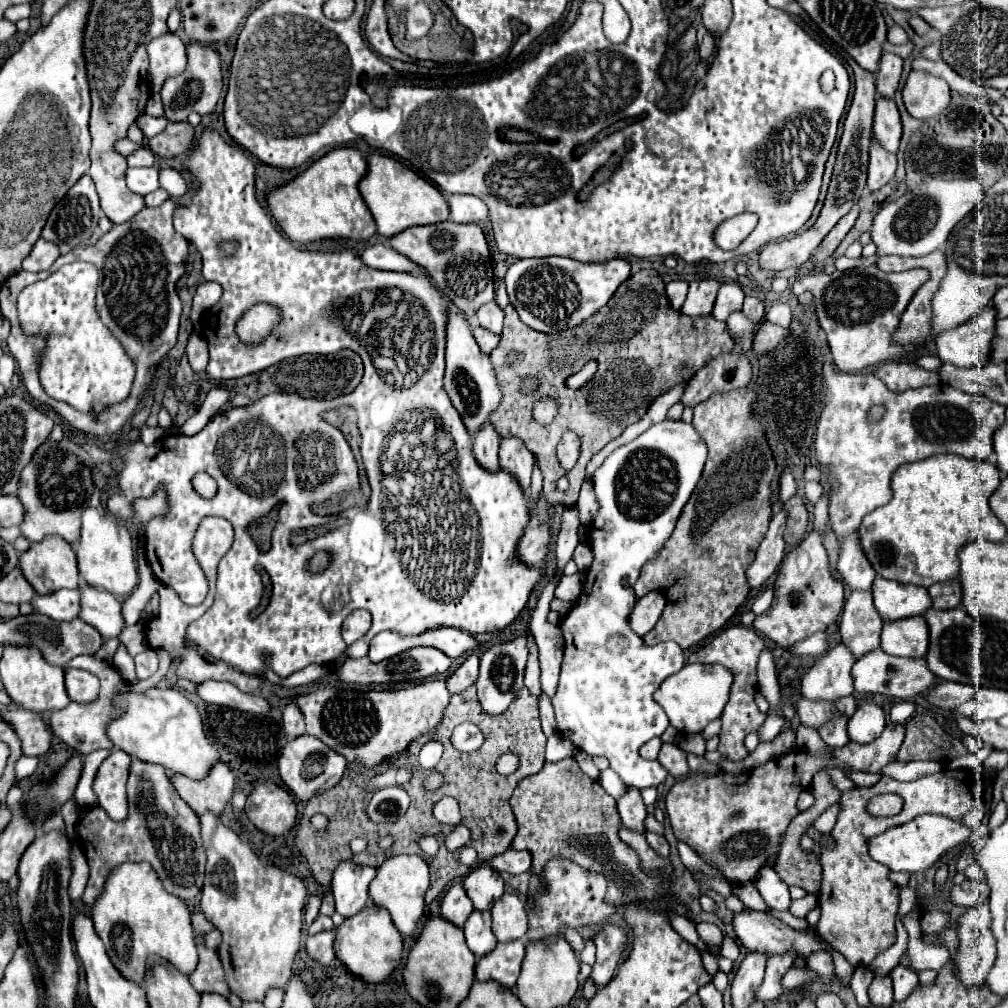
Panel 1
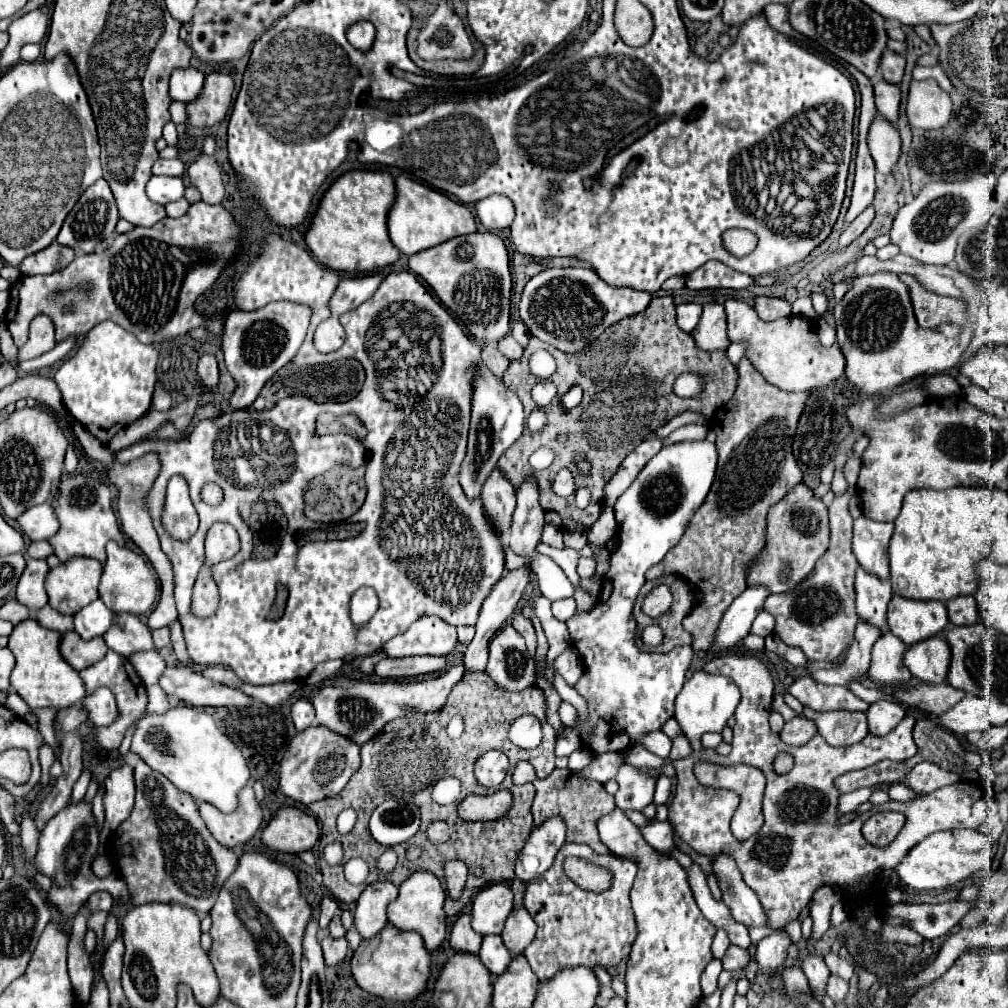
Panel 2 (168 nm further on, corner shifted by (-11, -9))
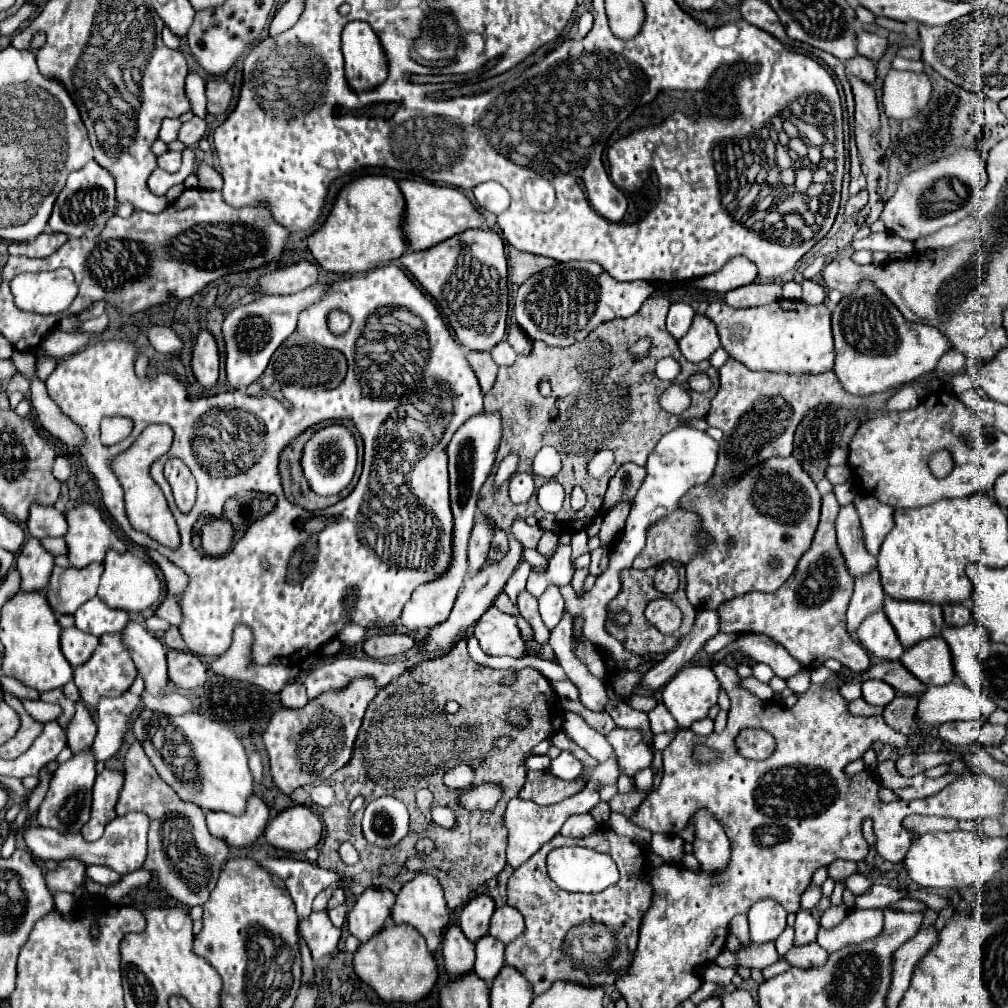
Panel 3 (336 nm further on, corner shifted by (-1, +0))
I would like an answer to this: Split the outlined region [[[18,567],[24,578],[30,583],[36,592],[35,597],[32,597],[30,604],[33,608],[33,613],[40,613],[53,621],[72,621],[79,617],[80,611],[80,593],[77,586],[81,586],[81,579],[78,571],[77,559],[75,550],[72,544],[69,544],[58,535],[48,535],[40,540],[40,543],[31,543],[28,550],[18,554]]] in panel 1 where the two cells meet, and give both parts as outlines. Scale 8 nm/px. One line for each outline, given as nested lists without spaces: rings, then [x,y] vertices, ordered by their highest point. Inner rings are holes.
[[[48,535],[40,543],[31,543],[28,550],[18,554],[18,567],[24,578],[38,595],[52,594],[61,589],[77,589],[81,586],[75,550],[58,535]]]
[[[61,589],[52,594],[32,597],[33,613],[40,613],[53,621],[72,621],[79,617],[80,593],[78,589]]]

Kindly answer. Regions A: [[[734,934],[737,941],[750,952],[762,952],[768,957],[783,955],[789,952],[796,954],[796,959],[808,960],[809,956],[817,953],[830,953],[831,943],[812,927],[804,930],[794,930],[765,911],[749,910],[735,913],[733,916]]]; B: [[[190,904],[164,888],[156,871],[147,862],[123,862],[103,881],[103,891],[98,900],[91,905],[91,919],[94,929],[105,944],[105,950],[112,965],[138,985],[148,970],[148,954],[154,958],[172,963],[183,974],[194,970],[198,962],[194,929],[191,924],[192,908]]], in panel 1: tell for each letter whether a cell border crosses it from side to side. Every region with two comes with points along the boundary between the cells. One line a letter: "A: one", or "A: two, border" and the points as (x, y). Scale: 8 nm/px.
A: one
B: one

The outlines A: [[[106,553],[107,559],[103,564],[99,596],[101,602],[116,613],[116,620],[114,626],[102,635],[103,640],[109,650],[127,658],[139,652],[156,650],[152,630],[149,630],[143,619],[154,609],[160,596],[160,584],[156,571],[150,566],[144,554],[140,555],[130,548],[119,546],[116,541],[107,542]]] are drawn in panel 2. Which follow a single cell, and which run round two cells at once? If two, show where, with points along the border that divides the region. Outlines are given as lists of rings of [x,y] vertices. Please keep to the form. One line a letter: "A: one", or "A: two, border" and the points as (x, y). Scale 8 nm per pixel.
A: two, border (116, 614), (129, 613), (143, 617)

